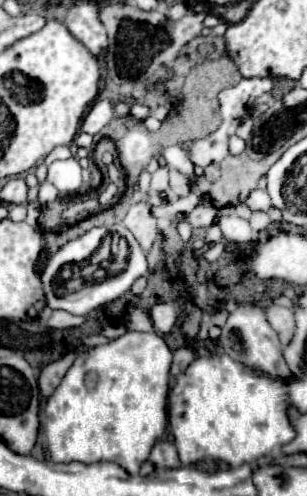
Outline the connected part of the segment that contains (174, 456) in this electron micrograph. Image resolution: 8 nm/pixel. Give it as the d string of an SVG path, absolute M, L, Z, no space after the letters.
M158 441L150 453L150 461L154 467L178 467L178 451L170 441Z

